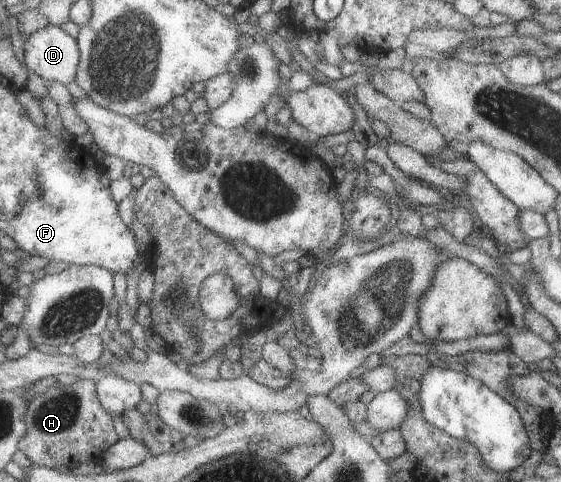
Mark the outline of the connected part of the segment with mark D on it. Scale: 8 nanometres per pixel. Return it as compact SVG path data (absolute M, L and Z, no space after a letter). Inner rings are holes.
M48 25L24 40L24 63L44 82L76 82L81 62L77 38L60 26Z

